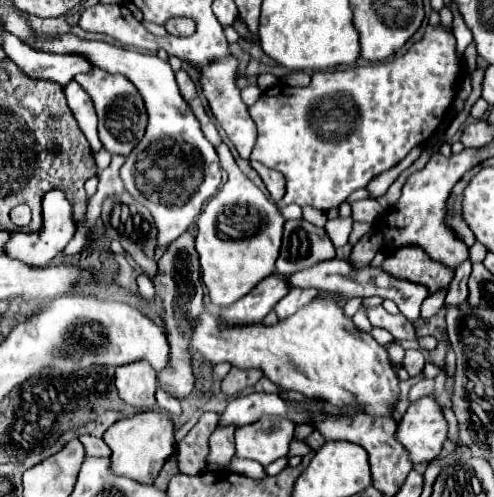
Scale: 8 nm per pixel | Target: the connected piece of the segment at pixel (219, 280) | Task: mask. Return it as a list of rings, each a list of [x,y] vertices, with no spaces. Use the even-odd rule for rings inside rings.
[[[221,143],[217,155],[221,159],[221,165],[229,173],[229,179],[201,211],[197,219],[195,247],[201,257],[201,277],[207,285],[211,303],[225,307],[247,295],[259,281],[275,273],[275,261],[279,257],[285,219],[279,213],[277,205],[267,199],[267,195],[239,171],[227,145]],[[231,233],[257,235],[247,239],[231,239]]]

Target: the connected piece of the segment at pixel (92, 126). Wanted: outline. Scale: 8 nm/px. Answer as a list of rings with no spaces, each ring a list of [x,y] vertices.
[[[71,81],[67,87],[63,87],[63,93],[65,93],[65,99],[67,99],[67,105],[73,113],[73,117],[77,119],[79,127],[83,129],[89,145],[91,145],[91,151],[97,153],[103,145],[99,143],[99,135],[97,135],[97,115],[95,115],[95,109],[91,107],[91,99],[89,95],[77,87],[75,81]]]

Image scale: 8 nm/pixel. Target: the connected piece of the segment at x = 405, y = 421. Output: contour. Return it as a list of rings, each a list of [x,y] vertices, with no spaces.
[[[425,395],[409,405],[407,413],[399,421],[397,435],[399,435],[401,443],[407,447],[407,451],[411,453],[413,463],[423,463],[423,461],[429,463],[441,453],[443,443],[447,441],[447,429],[449,427],[447,427],[447,419],[443,417],[443,407],[439,405],[439,401],[433,395]]]

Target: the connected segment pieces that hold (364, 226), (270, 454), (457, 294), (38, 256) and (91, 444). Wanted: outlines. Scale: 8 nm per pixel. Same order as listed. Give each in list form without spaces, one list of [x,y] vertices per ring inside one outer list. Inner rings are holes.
[[[354,222],[352,232],[349,237],[349,243],[354,246],[359,239],[369,233],[371,229],[372,226],[368,223]]]
[[[267,415],[247,427],[235,431],[237,457],[269,465],[289,453],[295,423],[279,415]]]
[[[465,261],[459,271],[455,271],[455,279],[451,281],[451,287],[445,297],[445,305],[459,305],[467,299],[467,279],[471,275],[471,263]]]
[[[49,191],[43,197],[43,229],[37,233],[13,233],[9,237],[9,241],[5,243],[3,251],[11,259],[19,259],[29,267],[41,269],[41,267],[49,267],[49,263],[63,251],[63,247],[71,241],[73,235],[75,235],[75,223],[73,223],[71,205],[65,199],[65,193]]]
[[[81,435],[79,441],[85,445],[85,453],[87,457],[109,457],[111,449],[105,445],[103,439],[93,437],[93,435]]]

